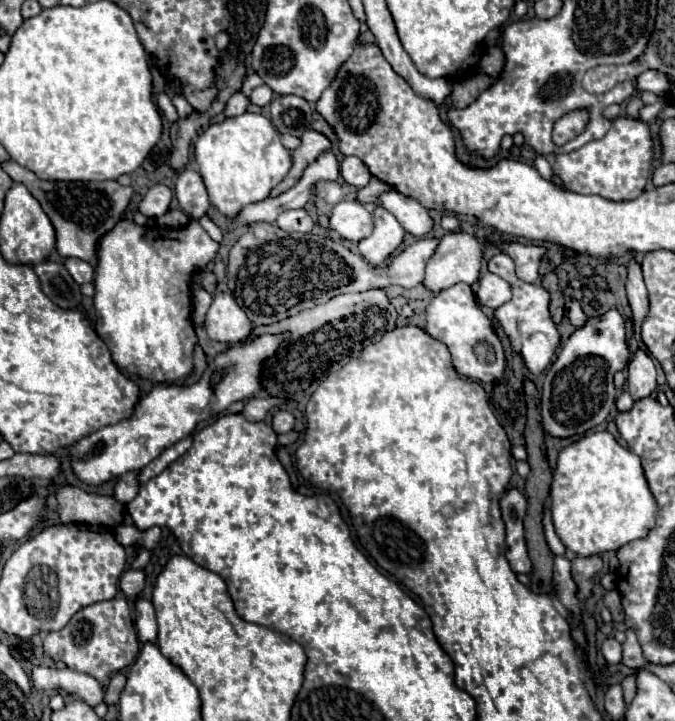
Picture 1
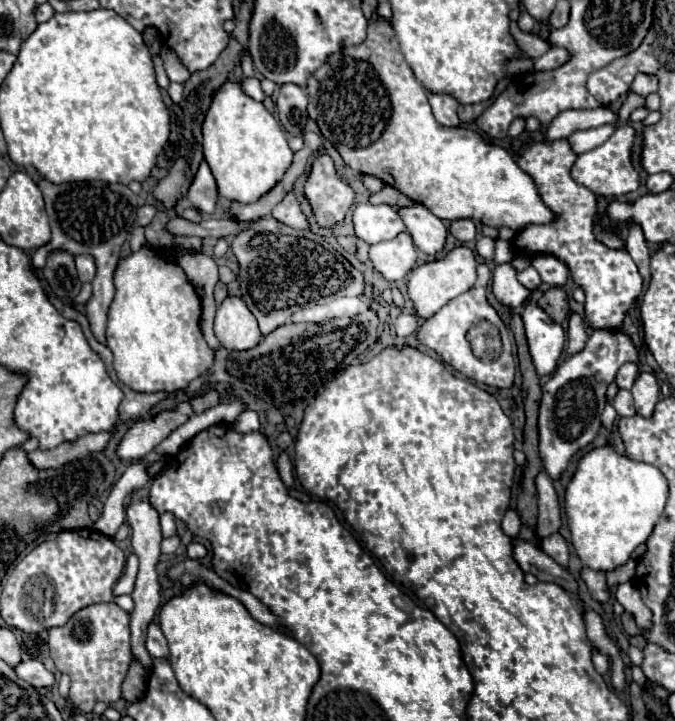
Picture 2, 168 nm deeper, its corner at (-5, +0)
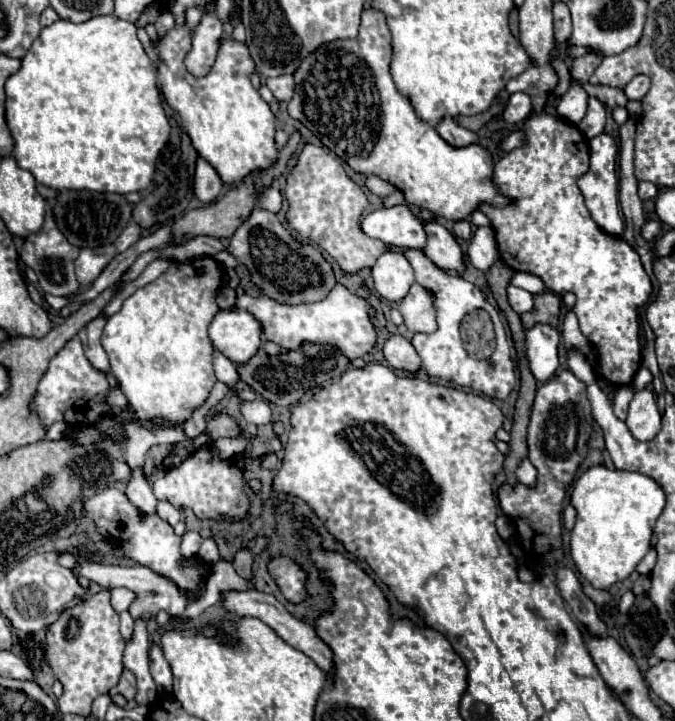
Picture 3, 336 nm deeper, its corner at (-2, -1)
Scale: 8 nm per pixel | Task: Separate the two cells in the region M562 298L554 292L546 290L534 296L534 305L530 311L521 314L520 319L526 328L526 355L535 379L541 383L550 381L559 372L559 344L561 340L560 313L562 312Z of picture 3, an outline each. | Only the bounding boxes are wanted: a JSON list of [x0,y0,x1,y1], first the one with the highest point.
[[520,290,562,329],[526,324,561,381]]

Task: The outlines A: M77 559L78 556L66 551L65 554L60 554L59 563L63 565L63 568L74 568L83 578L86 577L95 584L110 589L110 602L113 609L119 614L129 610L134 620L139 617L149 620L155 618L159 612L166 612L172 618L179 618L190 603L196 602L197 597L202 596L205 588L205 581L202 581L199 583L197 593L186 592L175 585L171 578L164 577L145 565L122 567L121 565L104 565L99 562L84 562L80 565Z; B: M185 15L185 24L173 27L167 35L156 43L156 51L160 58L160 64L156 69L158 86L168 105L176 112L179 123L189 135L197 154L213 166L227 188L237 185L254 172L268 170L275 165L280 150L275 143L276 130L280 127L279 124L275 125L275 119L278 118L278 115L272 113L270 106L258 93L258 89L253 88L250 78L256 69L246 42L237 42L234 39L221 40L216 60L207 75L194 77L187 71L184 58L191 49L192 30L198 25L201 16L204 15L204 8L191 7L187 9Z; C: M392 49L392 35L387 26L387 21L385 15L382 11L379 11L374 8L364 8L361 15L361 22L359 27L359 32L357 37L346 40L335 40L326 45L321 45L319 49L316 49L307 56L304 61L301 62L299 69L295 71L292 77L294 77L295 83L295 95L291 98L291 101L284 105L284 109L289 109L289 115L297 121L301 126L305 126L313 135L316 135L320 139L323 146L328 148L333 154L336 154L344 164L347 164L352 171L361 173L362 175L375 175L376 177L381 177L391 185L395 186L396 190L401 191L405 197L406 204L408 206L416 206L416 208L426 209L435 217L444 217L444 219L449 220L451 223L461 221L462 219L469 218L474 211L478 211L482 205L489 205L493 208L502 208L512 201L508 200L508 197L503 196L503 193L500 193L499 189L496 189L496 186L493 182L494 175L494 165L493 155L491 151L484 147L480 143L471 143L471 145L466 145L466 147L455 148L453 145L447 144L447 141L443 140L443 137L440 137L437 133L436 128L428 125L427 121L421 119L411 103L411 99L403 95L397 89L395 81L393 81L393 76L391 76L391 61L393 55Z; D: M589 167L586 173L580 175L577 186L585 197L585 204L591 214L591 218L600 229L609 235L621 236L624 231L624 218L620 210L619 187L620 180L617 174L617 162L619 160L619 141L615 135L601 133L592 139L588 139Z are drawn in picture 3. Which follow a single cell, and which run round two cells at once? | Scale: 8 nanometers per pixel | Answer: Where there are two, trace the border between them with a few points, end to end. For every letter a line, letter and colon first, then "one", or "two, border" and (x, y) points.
A: two, border (110, 590), (113, 587), (129, 588), (134, 593), (134, 598), (128, 606), (129, 609)
B: one
C: one
D: one

